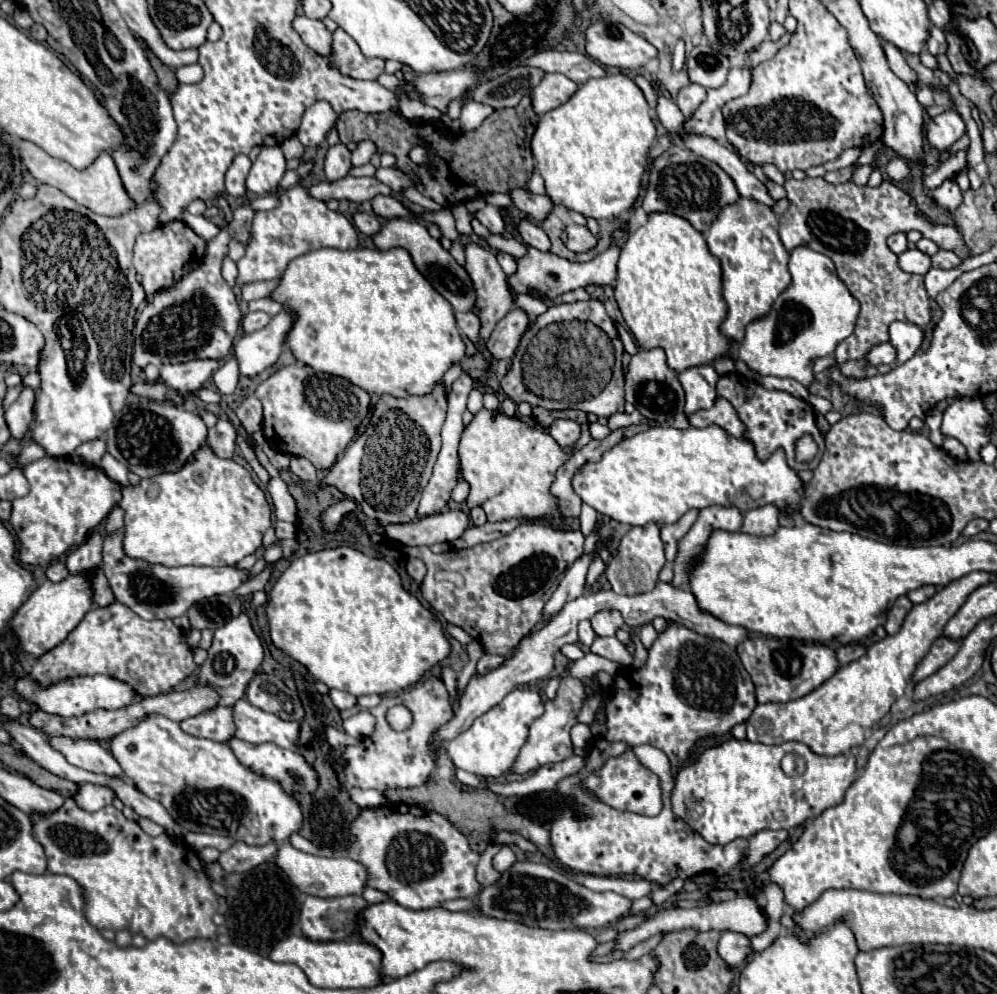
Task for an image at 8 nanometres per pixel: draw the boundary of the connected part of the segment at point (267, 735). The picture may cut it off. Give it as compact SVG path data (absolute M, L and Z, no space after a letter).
M245 698L233 706L233 720L237 724L235 738L253 744L271 742L279 748L295 748L299 738L299 722L285 722L249 704Z

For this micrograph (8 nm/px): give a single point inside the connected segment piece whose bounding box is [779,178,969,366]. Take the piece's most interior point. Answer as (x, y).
(849, 223)

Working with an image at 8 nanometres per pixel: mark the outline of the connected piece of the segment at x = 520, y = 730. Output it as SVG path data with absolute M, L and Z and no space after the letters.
M517 688L517 690L509 692L503 698L503 702L499 702L489 712L479 716L471 724L471 728L467 728L457 738L449 740L445 744L447 754L453 760L453 764L461 770L467 770L467 772L471 772L475 776L483 776L483 778L499 778L499 776L507 774L509 768L513 766L513 760L517 760L519 750L527 740L529 724L535 718L539 718L541 714L543 714L541 696L533 690Z

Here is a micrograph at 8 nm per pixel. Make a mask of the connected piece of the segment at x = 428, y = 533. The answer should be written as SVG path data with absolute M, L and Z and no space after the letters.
M461 510L431 514L409 524L385 524L385 534L403 546L433 546L437 542L453 542L469 526L469 518Z

